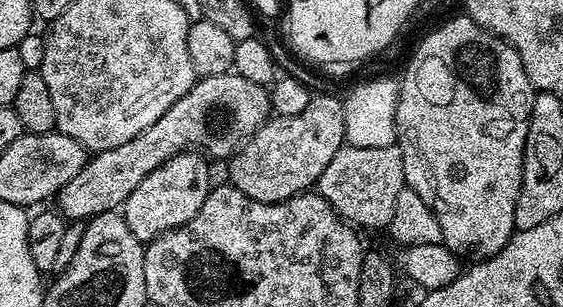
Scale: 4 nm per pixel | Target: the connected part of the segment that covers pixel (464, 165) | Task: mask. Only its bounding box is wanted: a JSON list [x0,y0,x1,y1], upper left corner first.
[395,16,536,260]

